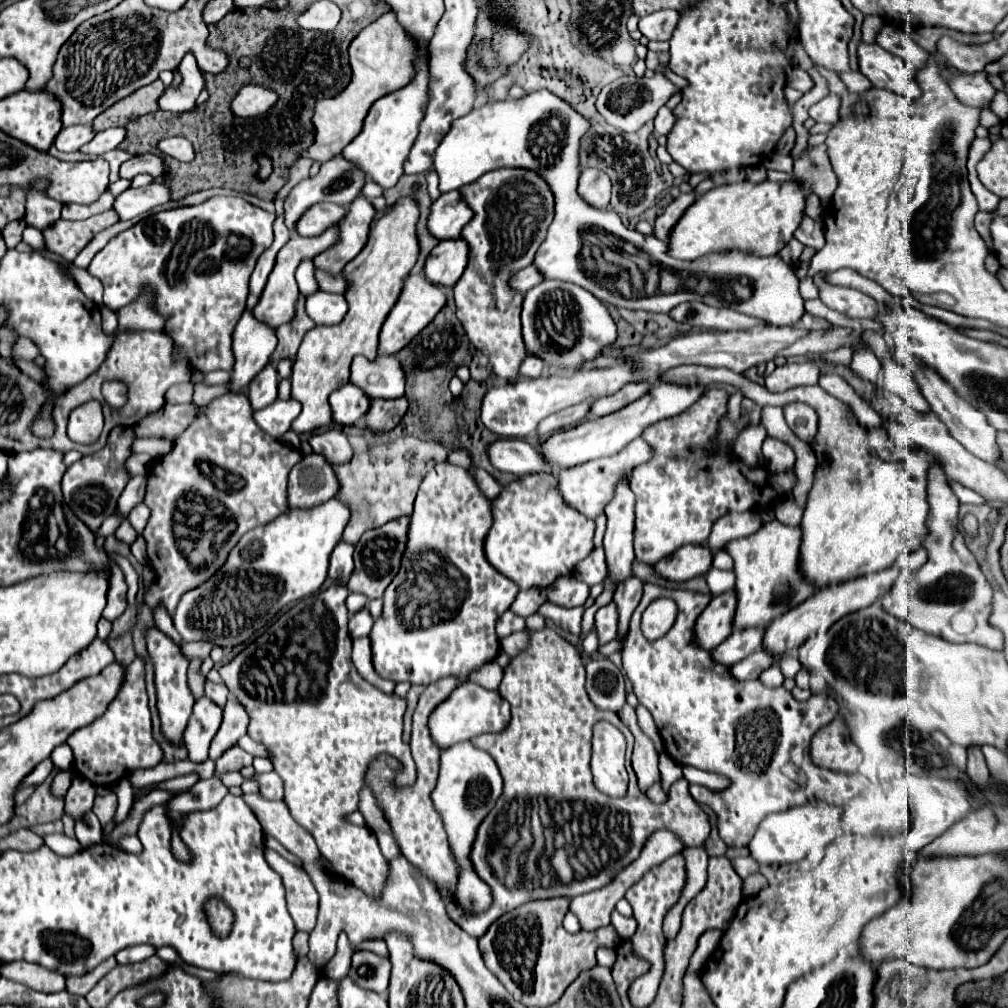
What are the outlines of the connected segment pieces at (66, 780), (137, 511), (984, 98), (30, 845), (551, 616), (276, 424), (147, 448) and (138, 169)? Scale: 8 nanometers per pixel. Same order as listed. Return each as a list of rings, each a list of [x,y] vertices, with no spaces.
[[[62,770],[62,772],[57,774],[56,778],[54,778],[52,794],[64,799],[68,788],[71,786],[72,780],[73,776],[71,770]]]
[[[144,504],[134,506],[132,512],[130,512],[130,516],[128,516],[128,520],[130,520],[130,524],[132,524],[138,532],[142,532],[144,526],[146,526],[146,520],[148,520],[148,508],[146,508]]]
[[[985,71],[964,75],[946,74],[946,78],[960,102],[968,106],[986,108],[996,94],[996,88],[987,80]]]
[[[20,828],[18,832],[12,832],[8,836],[8,846],[18,848],[22,852],[30,852],[30,850],[42,846],[42,844],[44,844],[44,840],[38,834],[34,834],[32,830],[28,830],[28,828]]]
[[[544,602],[538,608],[538,614],[550,622],[554,622],[558,628],[572,632],[572,634],[580,634],[580,620],[582,620],[582,612],[584,608],[562,608],[550,602]]]
[[[276,398],[270,408],[255,411],[253,418],[266,434],[274,438],[282,438],[284,432],[288,432],[292,420],[298,416],[300,408],[302,406],[298,406],[294,398],[288,398],[288,400]]]
[[[136,438],[132,444],[132,452],[146,452],[152,458],[164,456],[170,450],[172,450],[172,444],[168,440],[160,440],[160,438]]]
[[[142,154],[142,156],[134,156],[134,158],[126,160],[120,166],[120,178],[132,180],[136,174],[150,174],[152,178],[160,178],[162,176],[162,158],[158,158],[154,154]]]

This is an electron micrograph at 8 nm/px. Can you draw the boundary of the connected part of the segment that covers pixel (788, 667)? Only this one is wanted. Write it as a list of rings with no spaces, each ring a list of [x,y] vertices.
[[[788,652],[788,654],[786,654],[778,664],[780,664],[780,668],[782,668],[784,678],[794,678],[794,676],[798,674],[798,670],[802,668],[802,666],[800,666],[800,662],[798,662],[796,652]]]

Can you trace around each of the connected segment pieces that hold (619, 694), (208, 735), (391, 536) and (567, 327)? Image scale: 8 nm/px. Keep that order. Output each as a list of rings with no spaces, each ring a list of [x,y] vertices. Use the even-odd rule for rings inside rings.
[[[608,658],[586,664],[586,692],[592,704],[602,710],[618,712],[626,704],[624,676]]]
[[[198,698],[184,730],[184,744],[192,762],[204,762],[208,758],[208,748],[222,722],[222,708],[208,700]]]
[[[402,516],[396,520],[390,520],[388,524],[368,530],[362,534],[360,542],[354,548],[354,572],[348,580],[348,590],[350,592],[360,592],[368,596],[370,600],[382,598],[384,588],[392,582],[392,578],[398,574],[400,560],[406,550],[406,532],[410,526],[410,516]]]
[[[544,280],[524,296],[522,338],[528,352],[552,364],[550,374],[566,376],[584,360],[596,358],[604,346],[614,344],[616,324],[606,306],[588,290],[562,280]]]

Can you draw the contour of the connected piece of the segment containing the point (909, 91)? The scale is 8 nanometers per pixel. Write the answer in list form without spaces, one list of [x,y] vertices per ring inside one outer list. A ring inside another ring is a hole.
[[[860,42],[858,66],[860,66],[860,72],[876,88],[886,88],[886,90],[898,92],[906,98],[920,96],[920,88],[916,84],[914,70],[900,56],[886,52],[878,44]]]

